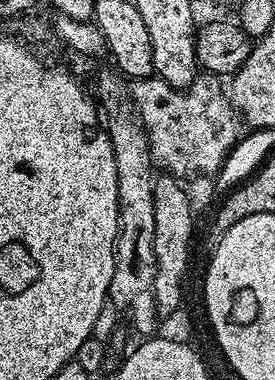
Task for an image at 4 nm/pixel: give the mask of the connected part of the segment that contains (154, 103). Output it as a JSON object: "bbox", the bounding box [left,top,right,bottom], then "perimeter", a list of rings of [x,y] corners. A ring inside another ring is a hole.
{"bbox":[131,73,243,177],"perimeter":[[[201,73],[192,85],[184,89],[167,85],[167,81],[159,77],[135,79],[132,80],[131,90],[133,105],[137,108],[137,114],[149,138],[149,156],[162,172],[172,173],[178,177],[193,174],[213,177],[218,174],[229,151],[243,135],[241,113],[234,107],[220,78]]]}

